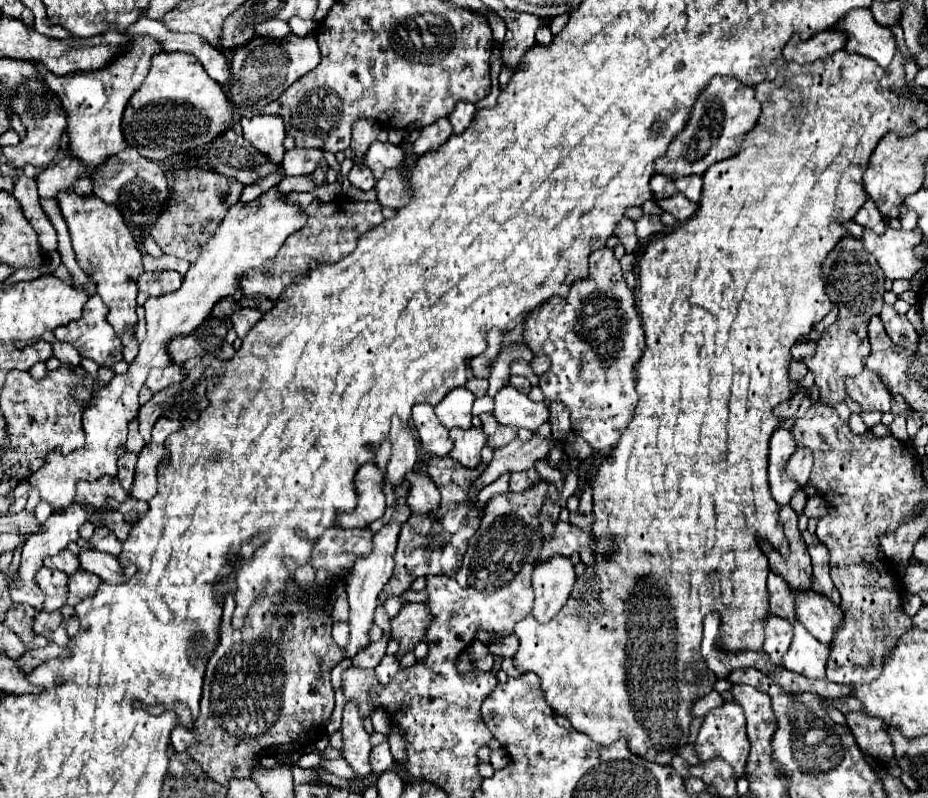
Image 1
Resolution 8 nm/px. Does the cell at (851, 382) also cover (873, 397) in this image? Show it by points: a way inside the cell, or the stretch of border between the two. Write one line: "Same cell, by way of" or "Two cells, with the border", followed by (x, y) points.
Same cell, by way of (860, 398)

